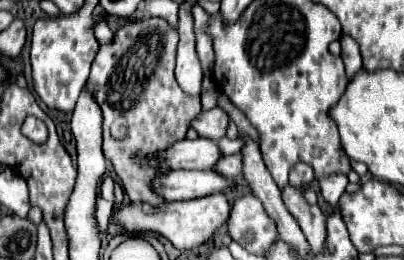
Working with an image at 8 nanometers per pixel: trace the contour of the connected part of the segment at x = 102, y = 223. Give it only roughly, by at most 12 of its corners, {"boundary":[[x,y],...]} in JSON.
{"boundary":[[97,195],[95,216],[102,234],[109,224],[113,202]]}

